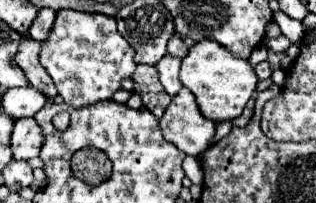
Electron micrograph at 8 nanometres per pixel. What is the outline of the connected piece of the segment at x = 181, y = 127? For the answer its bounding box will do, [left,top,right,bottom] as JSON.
[160,87,216,157]

